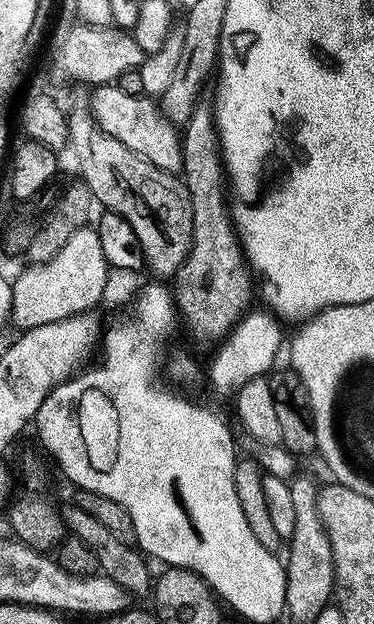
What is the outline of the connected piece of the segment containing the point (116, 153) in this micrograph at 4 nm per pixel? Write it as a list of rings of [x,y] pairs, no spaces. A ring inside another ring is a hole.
[[[88,105],[68,111],[69,146],[77,153],[80,177],[98,197],[106,211],[115,213],[135,228],[150,271],[174,275],[189,255],[193,240],[193,201],[177,174],[167,172],[119,144],[93,117]]]

